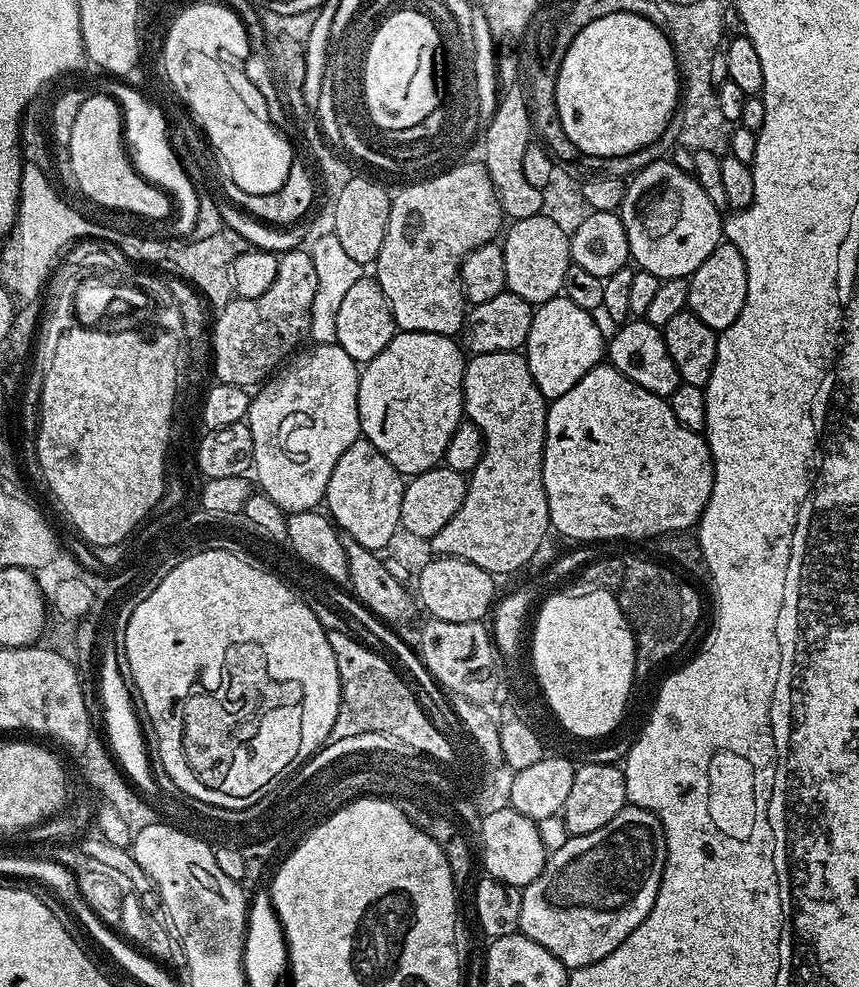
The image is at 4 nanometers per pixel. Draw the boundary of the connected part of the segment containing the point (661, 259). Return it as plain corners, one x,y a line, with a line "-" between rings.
668,158
660,159
652,165
646,166
645,169
627,181
624,189
624,200
619,206
618,215
624,227
624,238
630,246
630,257
634,261
635,267
659,276
661,280
669,280
675,276
691,277
692,272
698,270
698,266
702,266
702,262
706,262
706,258
710,258
710,254
722,242
722,213
714,206
714,202
710,202
710,198
706,198
706,190
702,190
702,186
695,176
691,172
683,172

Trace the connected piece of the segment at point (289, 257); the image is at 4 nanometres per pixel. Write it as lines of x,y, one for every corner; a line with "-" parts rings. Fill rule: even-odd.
303,247
292,249
280,256
278,274
266,294
258,298
233,298
225,308
215,313
210,328
210,360
216,363
215,379
221,384
236,384
239,388
251,389
252,384
265,383
299,349
310,330
310,310
314,306
314,294
318,291
318,274
314,270
311,251

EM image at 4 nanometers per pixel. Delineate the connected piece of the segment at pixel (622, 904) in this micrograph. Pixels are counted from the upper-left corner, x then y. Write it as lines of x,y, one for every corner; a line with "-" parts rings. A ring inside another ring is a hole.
628,804
618,810
618,814
614,814
606,826
602,826
602,830
569,836
562,850
550,853
538,878
525,884
520,893
520,932
538,942
538,946
546,946
546,950
550,950
550,954
554,954
554,958
561,960
569,970
590,966
606,958
610,950
618,950
618,946
626,942
630,933
646,918
646,914
650,914
654,898
658,898
665,862
666,838
662,822
650,810

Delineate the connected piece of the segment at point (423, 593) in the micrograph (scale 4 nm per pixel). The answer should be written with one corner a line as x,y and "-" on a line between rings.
436,556
424,568
419,569
415,581
418,594
418,604
425,608
433,620
442,622
474,622
484,620
493,611
497,599
497,577
482,570
482,566
474,566
474,562
466,562
453,556

